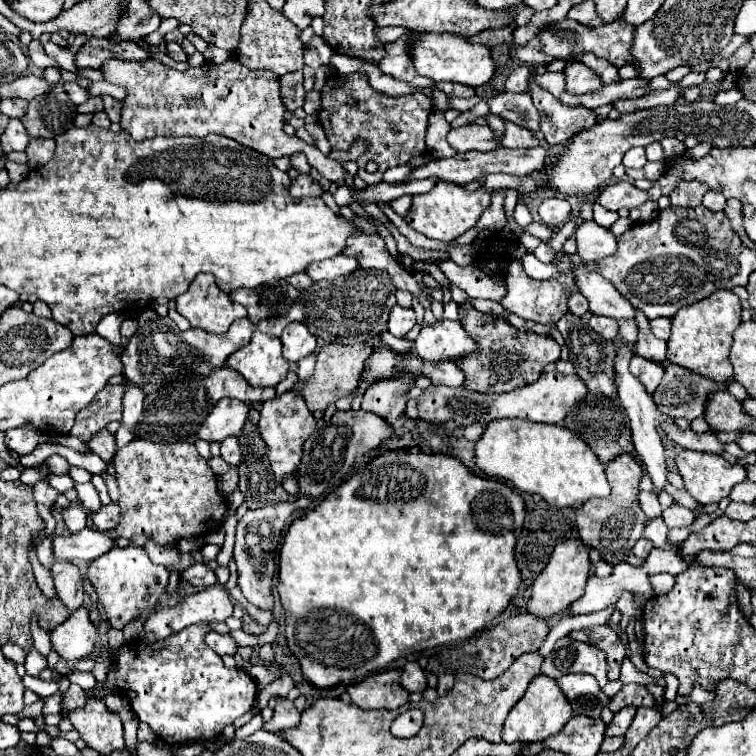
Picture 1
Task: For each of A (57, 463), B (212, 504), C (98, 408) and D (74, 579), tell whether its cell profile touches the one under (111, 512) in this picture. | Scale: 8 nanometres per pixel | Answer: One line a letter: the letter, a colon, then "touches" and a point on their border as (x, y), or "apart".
A: apart
B: touches (119, 516)
C: apart
D: apart

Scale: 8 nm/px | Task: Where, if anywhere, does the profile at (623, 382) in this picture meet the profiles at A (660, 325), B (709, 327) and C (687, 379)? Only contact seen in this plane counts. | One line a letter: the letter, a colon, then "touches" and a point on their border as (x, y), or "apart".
A: apart
B: apart
C: touches (658, 407)

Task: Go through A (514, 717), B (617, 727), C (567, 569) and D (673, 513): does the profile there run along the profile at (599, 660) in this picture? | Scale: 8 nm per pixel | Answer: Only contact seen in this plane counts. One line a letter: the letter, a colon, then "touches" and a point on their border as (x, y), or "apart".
A: touches (548, 675)
B: apart
C: apart
D: apart

